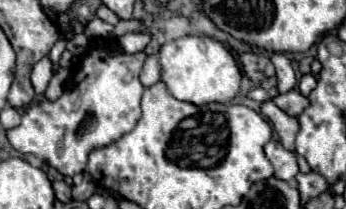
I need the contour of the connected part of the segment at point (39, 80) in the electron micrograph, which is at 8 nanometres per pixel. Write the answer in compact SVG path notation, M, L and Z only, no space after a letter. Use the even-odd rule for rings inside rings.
M45 56L45 58L41 58L41 60L33 66L33 72L31 72L31 82L33 82L33 88L35 88L37 94L43 94L43 92L45 92L45 88L47 88L47 84L49 84L51 76L53 76L53 64L51 64L51 60Z

